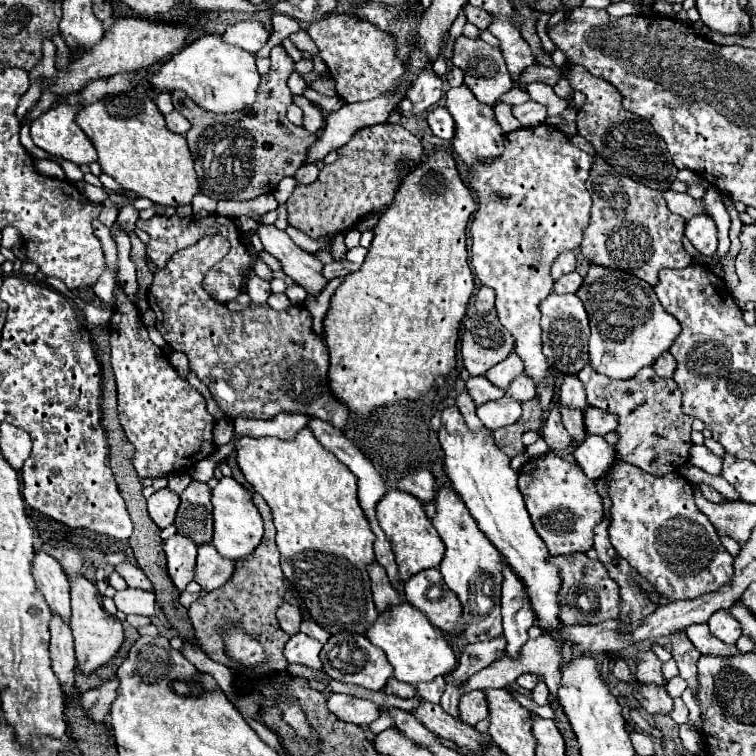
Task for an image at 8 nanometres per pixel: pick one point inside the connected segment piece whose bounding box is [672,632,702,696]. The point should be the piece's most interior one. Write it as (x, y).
(683, 652)

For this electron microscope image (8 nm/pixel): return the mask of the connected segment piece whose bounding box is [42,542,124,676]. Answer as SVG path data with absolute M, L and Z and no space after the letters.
M48 542L43 543L42 548L62 564L64 572L72 580L70 582L70 594L72 594L72 622L70 622L70 628L72 628L72 634L74 634L74 650L76 650L76 660L78 660L76 668L84 676L90 676L94 670L104 666L120 650L120 646L124 642L124 628L114 616L110 616L102 608L102 604L98 600L96 586L82 576L80 568L82 568L84 560L78 552L68 550L68 548L53 548Z

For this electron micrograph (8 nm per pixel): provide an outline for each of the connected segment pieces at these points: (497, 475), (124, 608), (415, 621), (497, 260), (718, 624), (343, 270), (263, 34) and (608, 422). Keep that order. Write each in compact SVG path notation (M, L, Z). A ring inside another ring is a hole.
M450 406L442 412L442 426L440 426L438 438L444 450L444 470L448 478L452 480L454 490L462 496L478 528L498 548L498 552L506 558L506 562L510 562L512 570L522 578L530 596L532 610L536 612L540 620L540 628L544 632L552 632L554 638L558 640L560 638L556 634L560 626L558 622L558 588L560 588L558 568L554 568L546 560L548 548L532 526L532 520L524 506L524 498L516 484L518 476L510 468L510 460L494 444L492 432L472 434L466 428L466 422L462 420L462 414L458 412L456 406Z
M126 588L114 594L114 602L116 602L116 608L124 614L140 614L140 616L154 614L154 592Z
M412 604L394 606L382 616L378 616L378 620L374 622L374 626L366 636L374 646L386 652L386 658L394 668L394 676L402 682L408 682L408 684L432 682L436 676L446 676L456 668L456 656L448 646L446 638Z
M540 124L534 128L520 128L504 134L504 152L498 158L476 162L468 168L470 188L476 192L478 210L470 226L472 234L472 268L484 286L496 292L496 312L502 326L514 336L514 354L524 360L526 376L540 386L550 376L550 364L542 354L542 328L540 328L540 302L552 292L550 266L566 250L578 250L584 230L590 224L592 198L584 182L594 166L594 158L574 146L570 136L560 128Z
M726 610L714 612L708 620L708 626L710 626L710 632L726 644L734 644L742 634L738 620L734 620Z
M350 260L332 262L332 264L324 266L322 274L324 274L328 280L332 280L332 278L336 278L336 276L348 276L350 272L354 272L354 270L358 270L358 268L360 268L360 266L358 266L358 264L352 264Z
M244 20L244 22L236 22L232 26L226 28L226 32L222 34L222 40L226 44L234 44L240 46L242 50L256 54L270 38L270 32L256 20Z
M588 408L584 412L586 416L586 428L588 434L598 434L598 436L606 436L608 432L614 432L618 428L618 418L602 408Z

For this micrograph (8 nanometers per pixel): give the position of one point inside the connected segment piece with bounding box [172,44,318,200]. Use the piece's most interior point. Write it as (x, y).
(248, 155)

